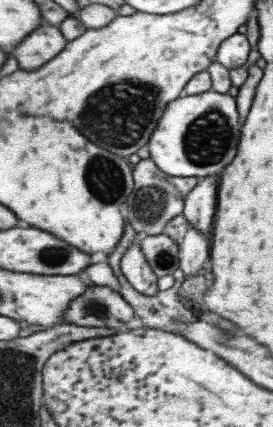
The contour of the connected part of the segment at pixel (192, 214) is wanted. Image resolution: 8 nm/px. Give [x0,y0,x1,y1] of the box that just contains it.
[183,176,218,237]

